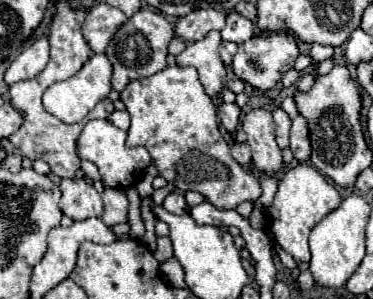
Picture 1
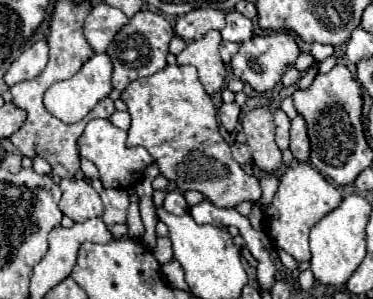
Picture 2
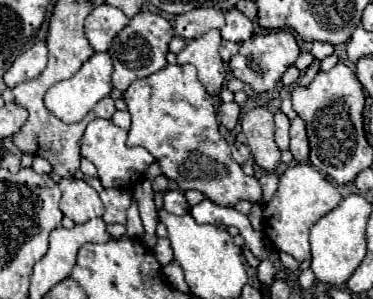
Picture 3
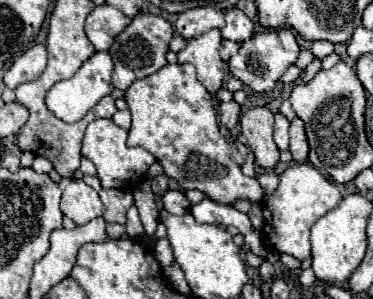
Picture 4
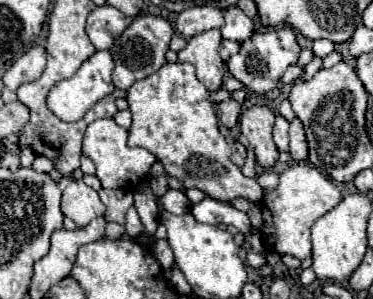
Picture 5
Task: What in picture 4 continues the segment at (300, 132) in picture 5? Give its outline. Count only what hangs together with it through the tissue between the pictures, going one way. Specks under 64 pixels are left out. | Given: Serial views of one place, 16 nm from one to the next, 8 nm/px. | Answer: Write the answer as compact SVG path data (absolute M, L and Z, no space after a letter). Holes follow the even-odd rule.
M294 118L290 124L290 152L296 162L308 160L308 140L304 132L304 122L300 118Z

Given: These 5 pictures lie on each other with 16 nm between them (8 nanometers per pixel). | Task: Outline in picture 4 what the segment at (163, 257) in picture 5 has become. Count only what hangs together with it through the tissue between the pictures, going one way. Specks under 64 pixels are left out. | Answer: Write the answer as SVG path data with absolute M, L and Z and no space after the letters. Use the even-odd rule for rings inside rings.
M160 238L160 240L156 242L156 246L154 246L154 256L156 256L156 260L158 260L164 268L174 262L172 248L170 248L170 244L168 244L168 238Z

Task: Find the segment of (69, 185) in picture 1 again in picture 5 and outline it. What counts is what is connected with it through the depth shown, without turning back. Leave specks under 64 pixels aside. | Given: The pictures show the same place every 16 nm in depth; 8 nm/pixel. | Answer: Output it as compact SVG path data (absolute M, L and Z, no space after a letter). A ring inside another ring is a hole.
M62 178L58 186L62 190L62 212L64 216L72 218L78 226L84 226L104 214L106 206L102 204L98 192L86 186L82 180Z

